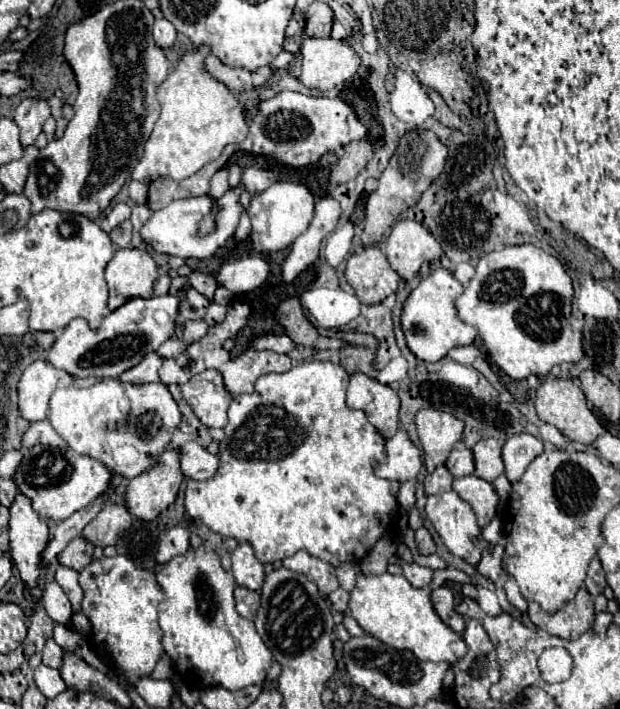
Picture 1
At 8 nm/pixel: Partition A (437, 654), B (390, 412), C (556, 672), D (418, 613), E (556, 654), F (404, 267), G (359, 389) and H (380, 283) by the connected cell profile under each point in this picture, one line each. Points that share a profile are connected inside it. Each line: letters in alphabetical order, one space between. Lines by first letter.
A D
B G
C E
F
H

